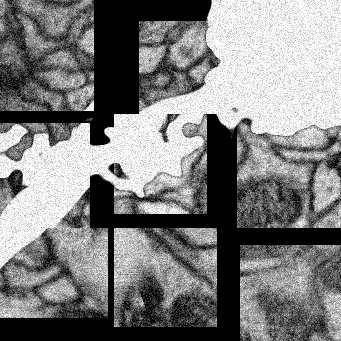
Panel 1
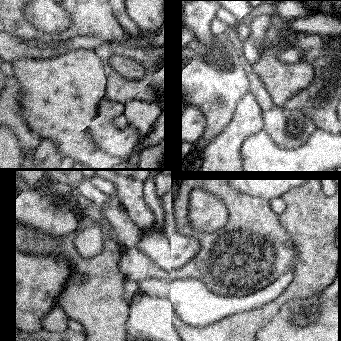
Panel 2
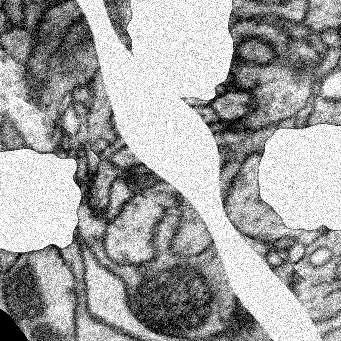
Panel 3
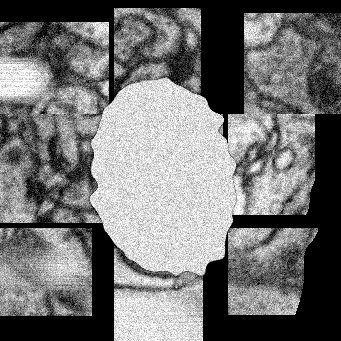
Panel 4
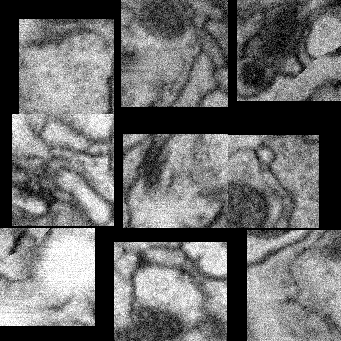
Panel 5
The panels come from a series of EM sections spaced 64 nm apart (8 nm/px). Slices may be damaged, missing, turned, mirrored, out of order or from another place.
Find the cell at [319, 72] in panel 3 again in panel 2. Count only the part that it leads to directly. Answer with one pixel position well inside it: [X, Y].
[199, 14]

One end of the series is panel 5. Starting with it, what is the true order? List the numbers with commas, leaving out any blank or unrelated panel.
5, 2, 3, 4, 1

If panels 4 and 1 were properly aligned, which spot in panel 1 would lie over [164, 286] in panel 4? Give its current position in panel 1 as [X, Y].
[273, 265]

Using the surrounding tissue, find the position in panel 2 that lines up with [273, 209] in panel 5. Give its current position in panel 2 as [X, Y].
[278, 259]

